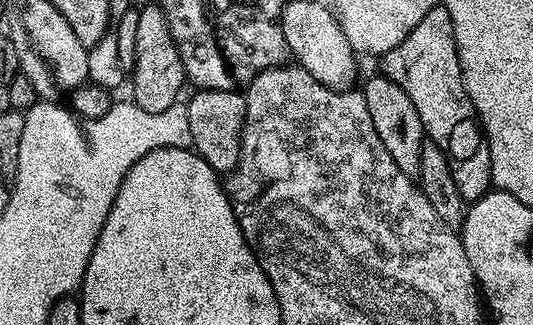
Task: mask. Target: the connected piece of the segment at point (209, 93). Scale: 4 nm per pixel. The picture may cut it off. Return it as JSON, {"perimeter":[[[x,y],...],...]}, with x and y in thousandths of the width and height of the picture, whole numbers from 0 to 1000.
{"perimeter":[[[377,271],[360,280],[358,308],[349,311],[351,348],[355,351],[355,412],[362,412],[358,455],[371,468],[402,529],[432,535],[445,511],[452,474],[452,437],[456,434],[456,388],[463,378],[463,298],[454,280],[443,277],[392,277]]]}

